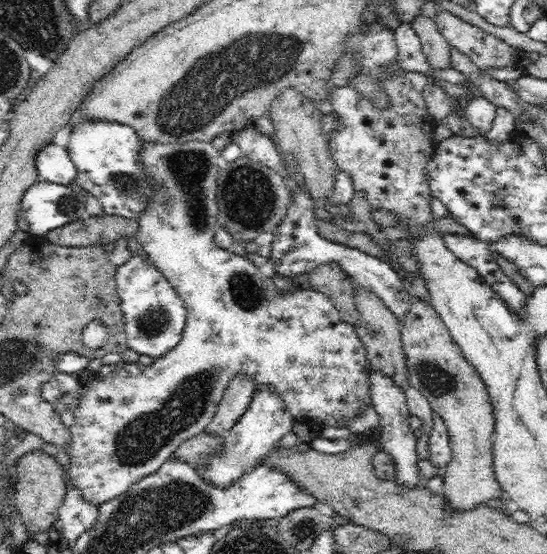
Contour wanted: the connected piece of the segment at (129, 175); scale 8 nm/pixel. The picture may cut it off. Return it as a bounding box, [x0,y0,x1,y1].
[67,111,164,219]

